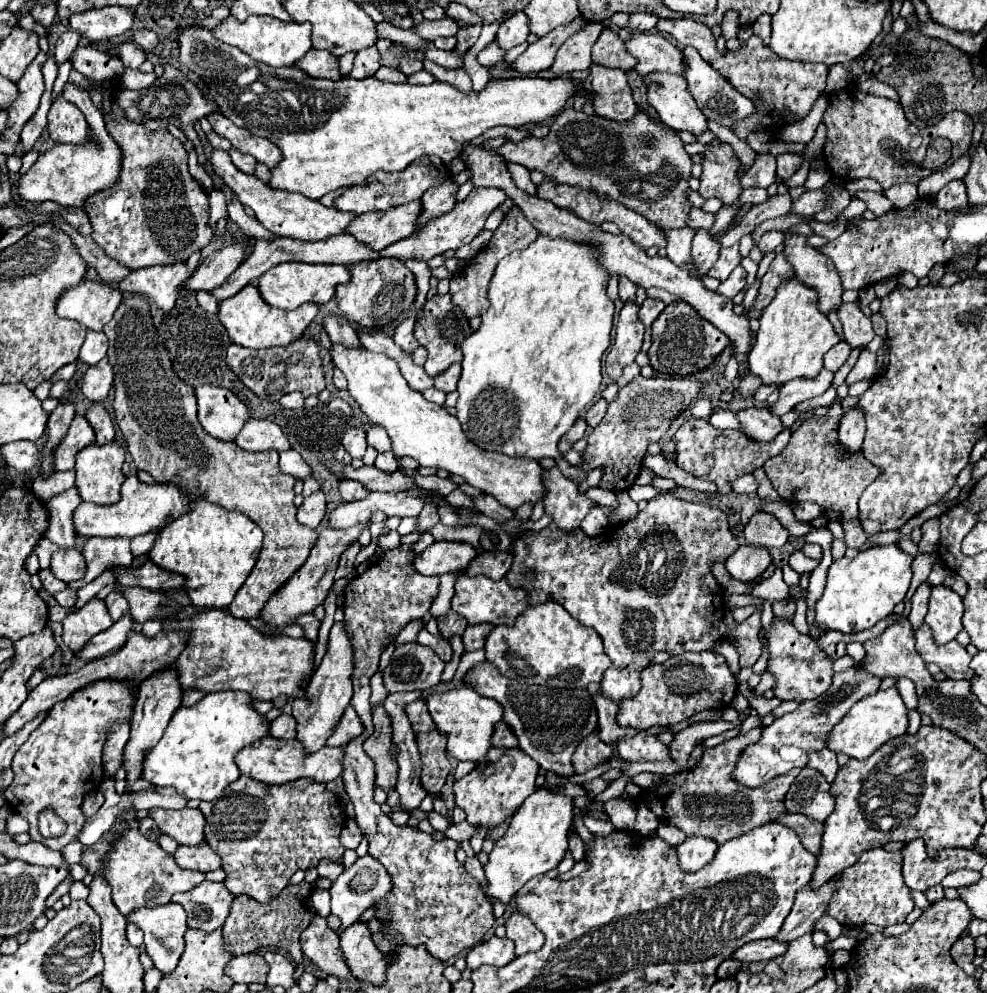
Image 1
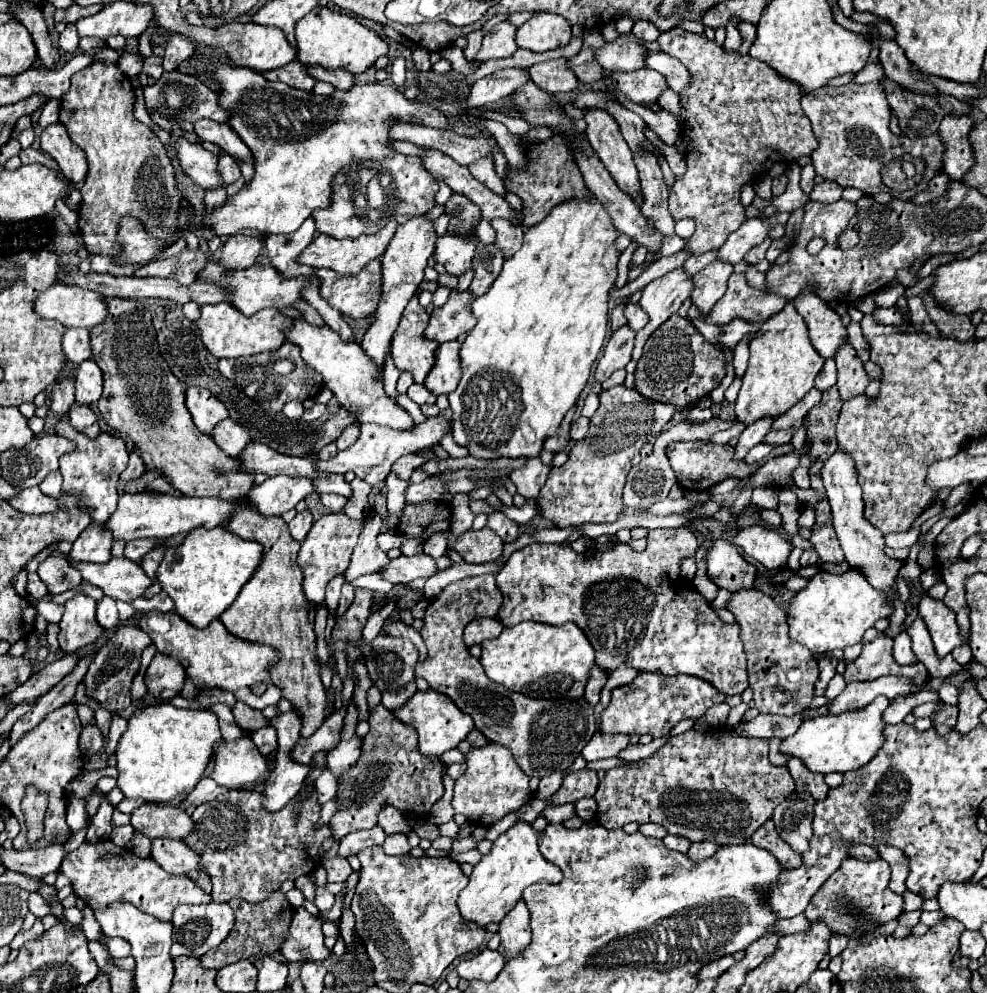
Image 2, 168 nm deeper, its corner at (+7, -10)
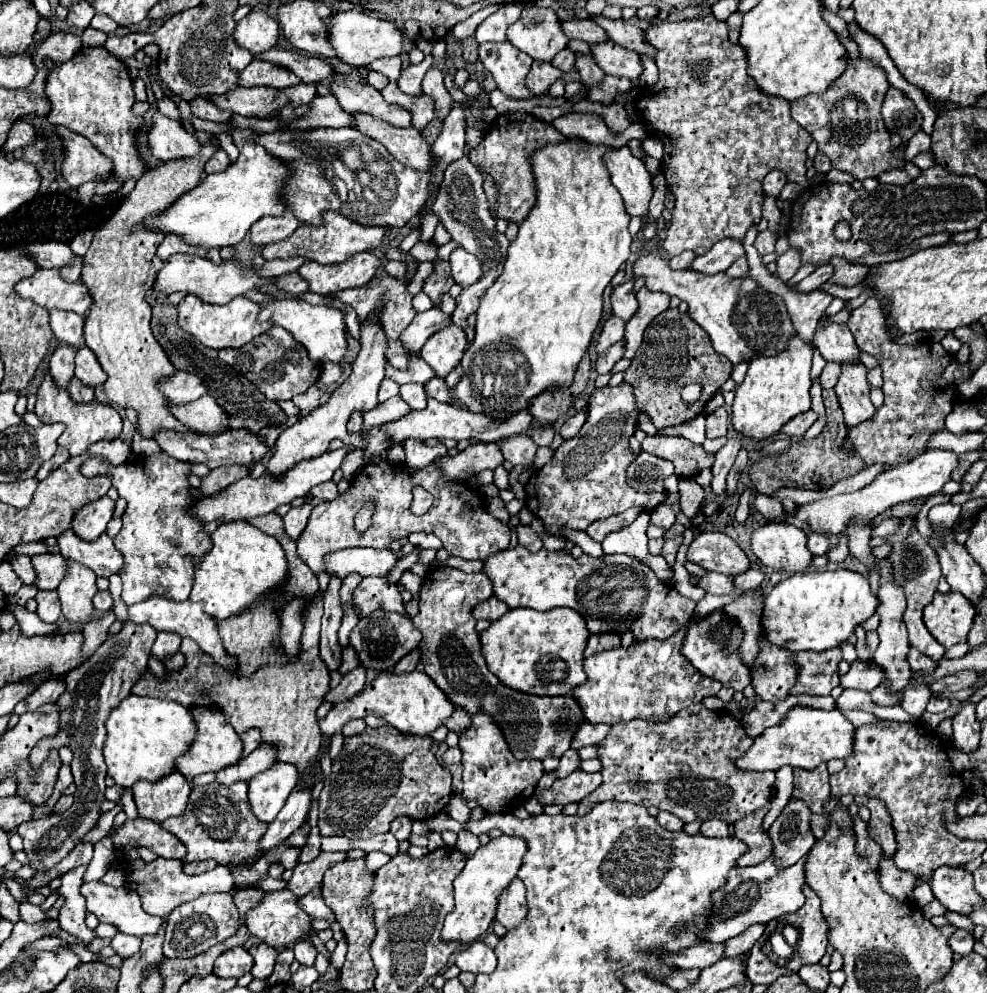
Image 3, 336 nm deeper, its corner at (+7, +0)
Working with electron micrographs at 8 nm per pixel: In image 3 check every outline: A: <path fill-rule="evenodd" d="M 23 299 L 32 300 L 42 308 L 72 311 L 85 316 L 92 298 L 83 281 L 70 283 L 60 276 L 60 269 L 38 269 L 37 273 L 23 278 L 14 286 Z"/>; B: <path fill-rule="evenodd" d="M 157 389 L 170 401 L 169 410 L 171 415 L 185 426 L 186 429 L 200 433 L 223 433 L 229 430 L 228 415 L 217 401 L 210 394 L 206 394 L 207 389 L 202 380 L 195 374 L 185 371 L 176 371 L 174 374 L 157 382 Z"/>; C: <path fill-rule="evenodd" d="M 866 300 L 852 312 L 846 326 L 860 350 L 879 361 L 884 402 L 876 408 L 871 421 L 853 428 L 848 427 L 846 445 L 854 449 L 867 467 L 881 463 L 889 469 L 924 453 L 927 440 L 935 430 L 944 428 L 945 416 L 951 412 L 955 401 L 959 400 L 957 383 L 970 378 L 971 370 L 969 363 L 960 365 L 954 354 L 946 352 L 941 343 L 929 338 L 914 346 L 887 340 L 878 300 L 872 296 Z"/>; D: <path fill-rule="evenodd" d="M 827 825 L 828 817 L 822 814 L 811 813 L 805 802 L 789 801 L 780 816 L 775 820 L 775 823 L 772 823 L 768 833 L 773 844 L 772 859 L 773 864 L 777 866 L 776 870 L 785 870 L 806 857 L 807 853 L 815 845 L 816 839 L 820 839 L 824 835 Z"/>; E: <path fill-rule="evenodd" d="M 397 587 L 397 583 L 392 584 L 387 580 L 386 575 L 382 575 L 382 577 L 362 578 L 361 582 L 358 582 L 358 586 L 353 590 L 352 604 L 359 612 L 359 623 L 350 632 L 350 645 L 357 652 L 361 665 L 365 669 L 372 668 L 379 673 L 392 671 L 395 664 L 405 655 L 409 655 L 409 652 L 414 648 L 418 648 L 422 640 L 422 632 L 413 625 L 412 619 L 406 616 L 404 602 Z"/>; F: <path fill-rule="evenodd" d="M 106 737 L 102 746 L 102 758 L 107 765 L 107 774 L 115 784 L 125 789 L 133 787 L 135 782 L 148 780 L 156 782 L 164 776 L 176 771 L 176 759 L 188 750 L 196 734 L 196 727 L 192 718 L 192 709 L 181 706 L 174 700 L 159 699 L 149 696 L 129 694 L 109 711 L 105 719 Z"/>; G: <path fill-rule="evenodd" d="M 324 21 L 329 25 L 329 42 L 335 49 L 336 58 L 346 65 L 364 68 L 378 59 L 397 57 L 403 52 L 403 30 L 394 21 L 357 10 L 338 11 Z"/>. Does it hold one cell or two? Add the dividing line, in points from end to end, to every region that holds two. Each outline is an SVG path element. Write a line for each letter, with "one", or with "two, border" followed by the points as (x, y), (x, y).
A: one
B: two, border (205, 394), (192, 401), (170, 403)
C: one
D: two, border (811, 813), (809, 816), (809, 827), (812, 835), (816, 838)
E: two, border (405, 614), (380, 608), (365, 614), (359, 619)
F: one
G: one

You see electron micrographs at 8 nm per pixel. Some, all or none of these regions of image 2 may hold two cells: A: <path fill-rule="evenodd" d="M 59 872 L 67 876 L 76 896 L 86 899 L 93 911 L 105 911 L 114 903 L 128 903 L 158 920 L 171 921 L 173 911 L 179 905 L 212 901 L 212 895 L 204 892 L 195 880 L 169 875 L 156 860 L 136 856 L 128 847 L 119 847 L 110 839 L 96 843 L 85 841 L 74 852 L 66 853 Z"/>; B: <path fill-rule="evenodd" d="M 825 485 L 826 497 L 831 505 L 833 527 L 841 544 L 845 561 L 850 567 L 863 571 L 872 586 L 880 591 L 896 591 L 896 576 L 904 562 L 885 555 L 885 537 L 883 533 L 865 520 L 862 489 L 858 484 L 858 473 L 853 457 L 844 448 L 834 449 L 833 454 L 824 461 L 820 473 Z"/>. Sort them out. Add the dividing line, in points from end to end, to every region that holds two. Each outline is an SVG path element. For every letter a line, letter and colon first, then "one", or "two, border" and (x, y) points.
A: one
B: one

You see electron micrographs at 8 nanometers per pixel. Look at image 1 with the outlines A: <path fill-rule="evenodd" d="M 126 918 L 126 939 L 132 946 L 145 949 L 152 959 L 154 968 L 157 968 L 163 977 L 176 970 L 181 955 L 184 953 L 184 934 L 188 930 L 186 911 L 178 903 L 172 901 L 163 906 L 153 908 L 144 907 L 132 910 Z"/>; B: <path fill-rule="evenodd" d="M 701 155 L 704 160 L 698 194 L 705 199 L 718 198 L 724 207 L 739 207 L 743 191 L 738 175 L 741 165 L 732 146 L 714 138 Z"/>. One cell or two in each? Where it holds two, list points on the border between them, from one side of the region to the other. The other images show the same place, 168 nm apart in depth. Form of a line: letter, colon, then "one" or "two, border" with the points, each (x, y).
A: two, border (127, 923), (134, 924), (139, 929), (142, 934), (142, 948)
B: one

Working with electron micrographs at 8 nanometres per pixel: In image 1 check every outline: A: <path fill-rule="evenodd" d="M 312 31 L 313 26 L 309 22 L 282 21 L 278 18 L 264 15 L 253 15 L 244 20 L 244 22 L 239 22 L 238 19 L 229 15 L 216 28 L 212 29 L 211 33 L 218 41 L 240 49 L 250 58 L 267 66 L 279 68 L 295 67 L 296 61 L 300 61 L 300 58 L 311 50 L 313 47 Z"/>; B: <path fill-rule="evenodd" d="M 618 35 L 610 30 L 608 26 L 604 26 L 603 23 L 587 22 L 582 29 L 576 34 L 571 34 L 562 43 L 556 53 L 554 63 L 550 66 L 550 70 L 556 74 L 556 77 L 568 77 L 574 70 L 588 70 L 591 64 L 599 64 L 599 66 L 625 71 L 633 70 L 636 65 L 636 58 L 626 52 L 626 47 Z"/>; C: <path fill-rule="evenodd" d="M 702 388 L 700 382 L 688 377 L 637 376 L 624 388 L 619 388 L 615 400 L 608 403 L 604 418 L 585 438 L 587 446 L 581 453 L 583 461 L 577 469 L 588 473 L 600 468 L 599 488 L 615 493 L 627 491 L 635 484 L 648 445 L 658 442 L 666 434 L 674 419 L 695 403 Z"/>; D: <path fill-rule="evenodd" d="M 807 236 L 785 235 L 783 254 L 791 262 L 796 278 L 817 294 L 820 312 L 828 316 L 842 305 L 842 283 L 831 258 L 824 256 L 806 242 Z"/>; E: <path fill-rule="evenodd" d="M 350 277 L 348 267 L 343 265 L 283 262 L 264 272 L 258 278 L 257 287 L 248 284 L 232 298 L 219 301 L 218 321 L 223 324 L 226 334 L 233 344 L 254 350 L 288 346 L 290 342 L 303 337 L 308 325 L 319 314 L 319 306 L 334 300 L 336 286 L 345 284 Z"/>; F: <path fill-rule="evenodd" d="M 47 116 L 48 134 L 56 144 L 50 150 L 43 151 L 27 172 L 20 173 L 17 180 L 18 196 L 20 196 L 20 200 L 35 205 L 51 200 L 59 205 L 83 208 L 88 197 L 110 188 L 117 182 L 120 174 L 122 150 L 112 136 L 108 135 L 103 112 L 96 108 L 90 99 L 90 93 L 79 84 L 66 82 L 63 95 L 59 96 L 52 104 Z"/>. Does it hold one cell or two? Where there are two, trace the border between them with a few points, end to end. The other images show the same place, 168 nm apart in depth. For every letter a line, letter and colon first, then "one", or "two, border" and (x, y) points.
A: one
B: two, border (604, 26), (591, 46), (590, 59), (593, 63)
C: one
D: one
E: two, border (257, 286), (259, 295), (267, 303), (282, 309), (294, 309), (308, 301), (319, 305)
F: two, border (63, 95), (84, 114), (88, 137), (82, 144), (56, 144)

